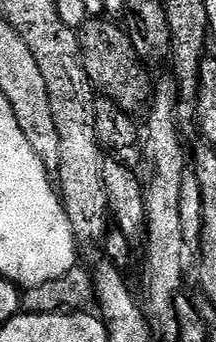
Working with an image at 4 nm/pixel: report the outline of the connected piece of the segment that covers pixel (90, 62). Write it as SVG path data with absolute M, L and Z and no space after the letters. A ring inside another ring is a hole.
M90 17L82 24L81 29L77 30L82 62L101 96L111 97L124 112L138 115L152 100L152 77L142 73L146 71L125 28L121 24L113 25L106 20L110 19Z

